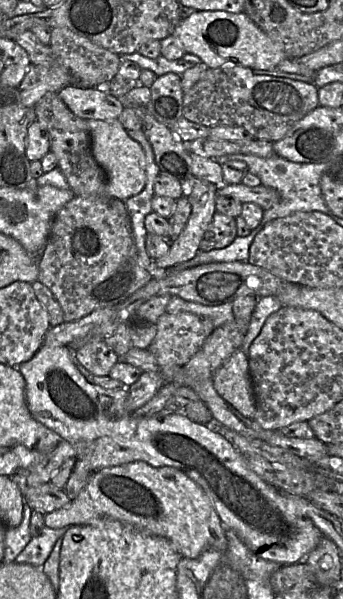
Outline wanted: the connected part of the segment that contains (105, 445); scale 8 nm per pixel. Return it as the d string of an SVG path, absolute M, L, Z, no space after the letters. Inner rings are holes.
M42 344L40 349L30 360L20 364L17 369L20 371L25 380L25 399L32 417L48 429L51 429L57 433L62 438L62 440L68 441L75 447L76 461L72 473L90 473L106 467L123 465L134 461L144 461L153 467L175 467L183 471L188 477L201 486L213 504L226 530L236 534L239 539L259 557L269 561L277 562L282 566L296 564L304 561L309 553L316 548L322 539L322 532L305 513L305 505L303 502L306 502L306 500L308 500L307 498L287 494L263 480L249 467L246 457L243 456L228 440L226 440L219 433L207 428L205 425L190 421L183 413L175 412L168 414L165 417L159 417L157 415L145 417L128 413L126 411L126 401L129 397L128 388L122 387L118 389L105 389L101 386L89 383L78 371L73 351L69 346L48 346Z

